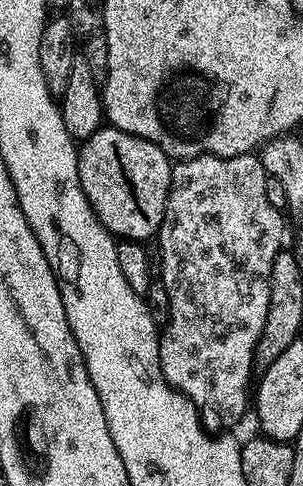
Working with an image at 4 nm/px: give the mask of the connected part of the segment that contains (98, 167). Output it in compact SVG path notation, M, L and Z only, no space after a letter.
M103 126L96 134L89 136L81 145L78 153L80 184L92 210L101 213L102 207L106 204L107 210L110 211L110 217L107 215L104 220L106 228L115 237L123 240L150 242L157 237L170 193L171 167L170 157L164 154L164 150L160 150L160 146L144 138L136 138L136 134L128 134L124 130L109 126Z

